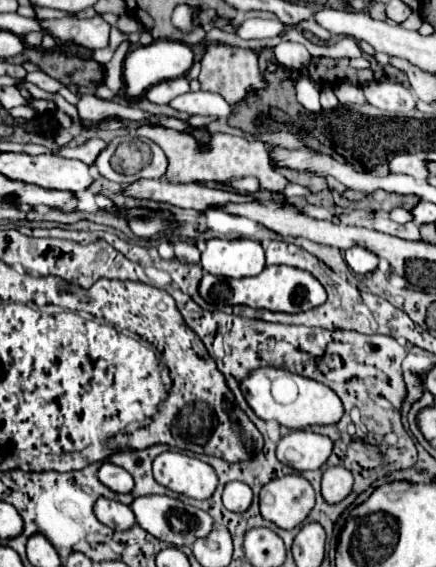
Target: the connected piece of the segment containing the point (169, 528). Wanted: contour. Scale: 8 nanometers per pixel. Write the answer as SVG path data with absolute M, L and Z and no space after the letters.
M149 495L149 497L139 497L133 501L131 505L137 523L151 533L153 537L167 541L175 547L183 547L183 545L193 545L197 539L207 537L213 531L213 517L209 513L205 513L203 509L197 509L193 505L187 505L179 499L173 497L165 497L165 495Z

